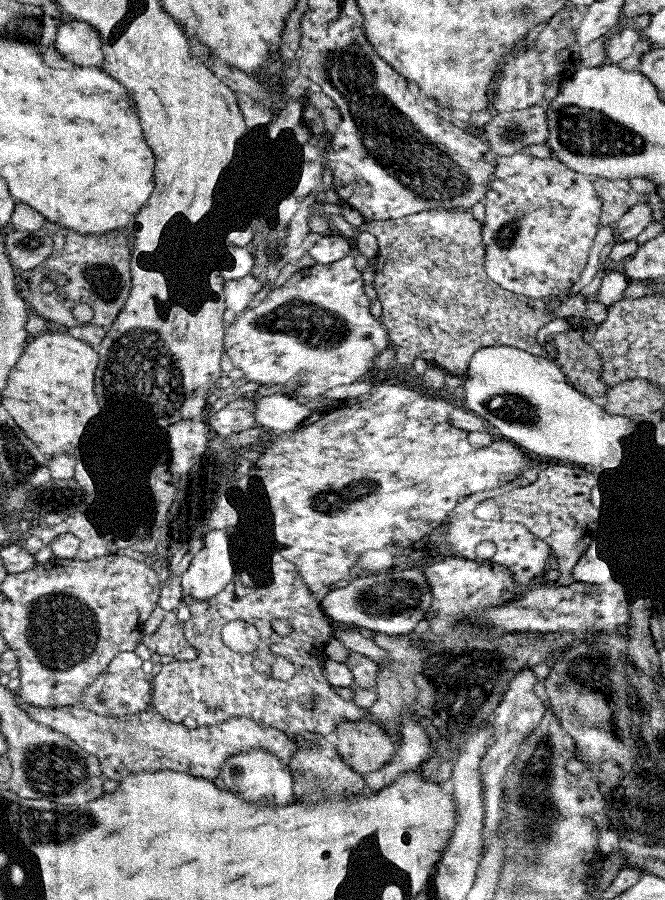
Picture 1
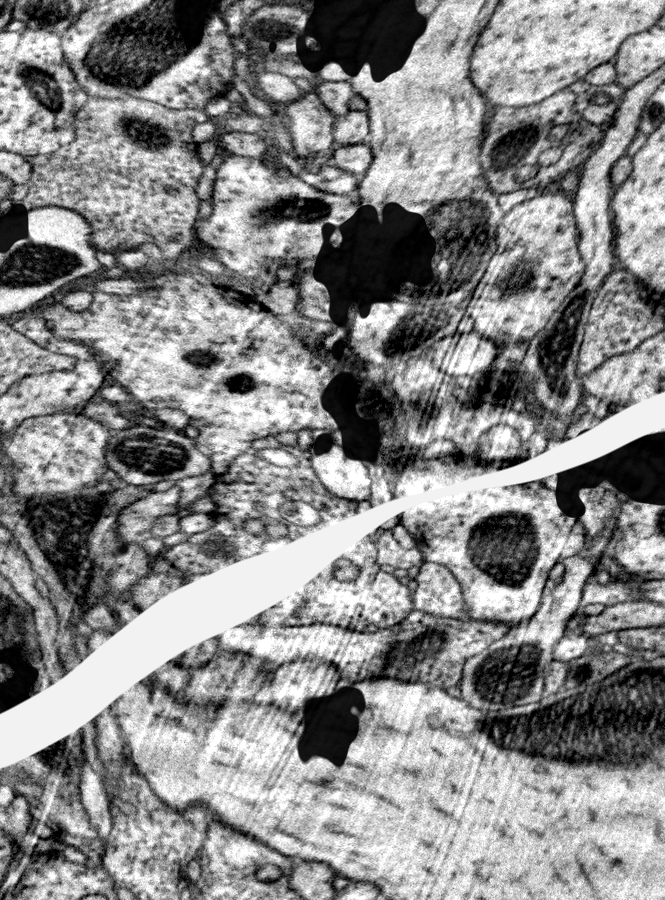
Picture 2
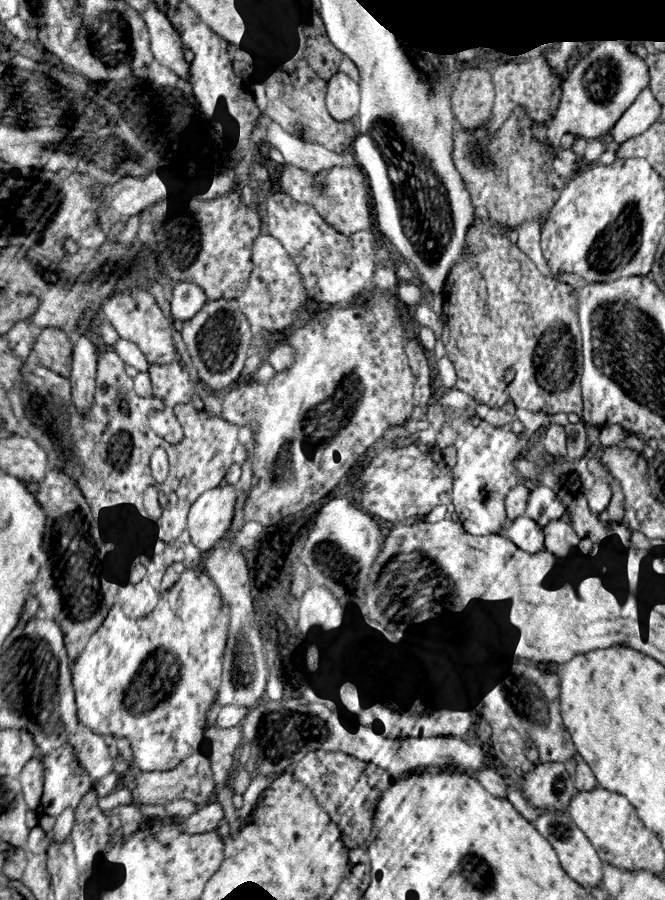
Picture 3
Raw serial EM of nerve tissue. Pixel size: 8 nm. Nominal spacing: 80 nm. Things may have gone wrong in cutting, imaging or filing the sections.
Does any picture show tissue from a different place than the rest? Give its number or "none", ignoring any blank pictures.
none

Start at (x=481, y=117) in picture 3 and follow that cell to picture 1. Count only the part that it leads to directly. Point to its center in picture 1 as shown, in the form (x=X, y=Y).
(x=634, y=398)

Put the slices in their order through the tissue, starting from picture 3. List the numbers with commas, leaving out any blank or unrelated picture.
3, 2, 1

